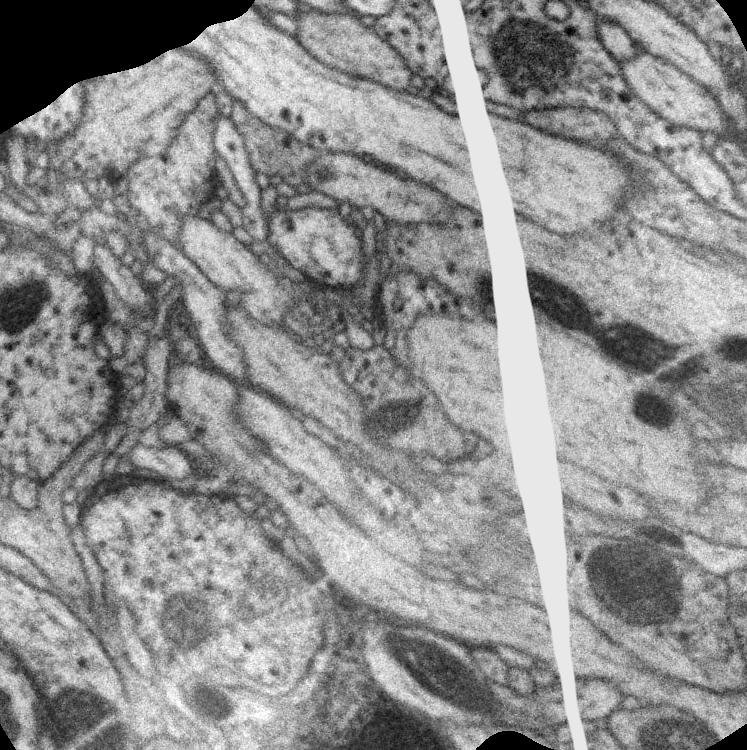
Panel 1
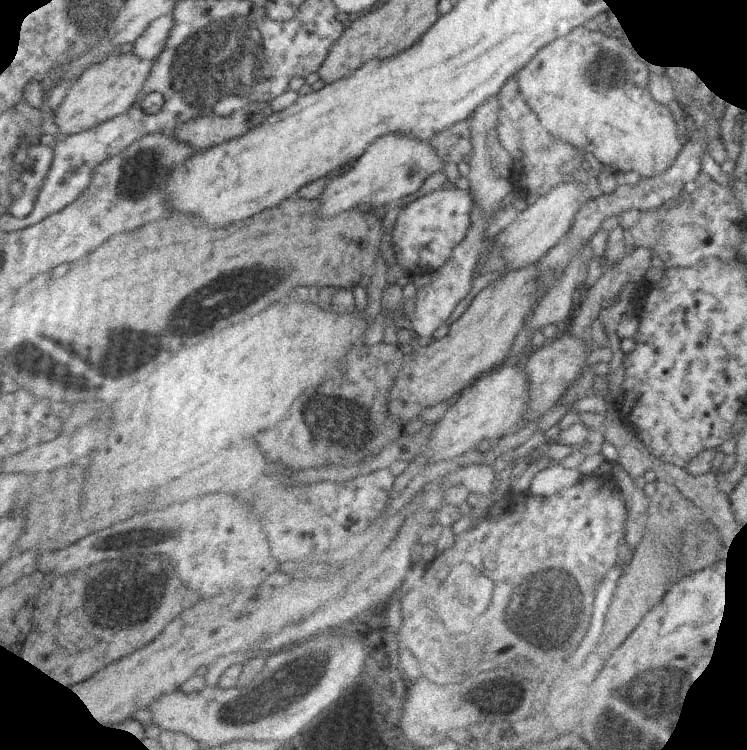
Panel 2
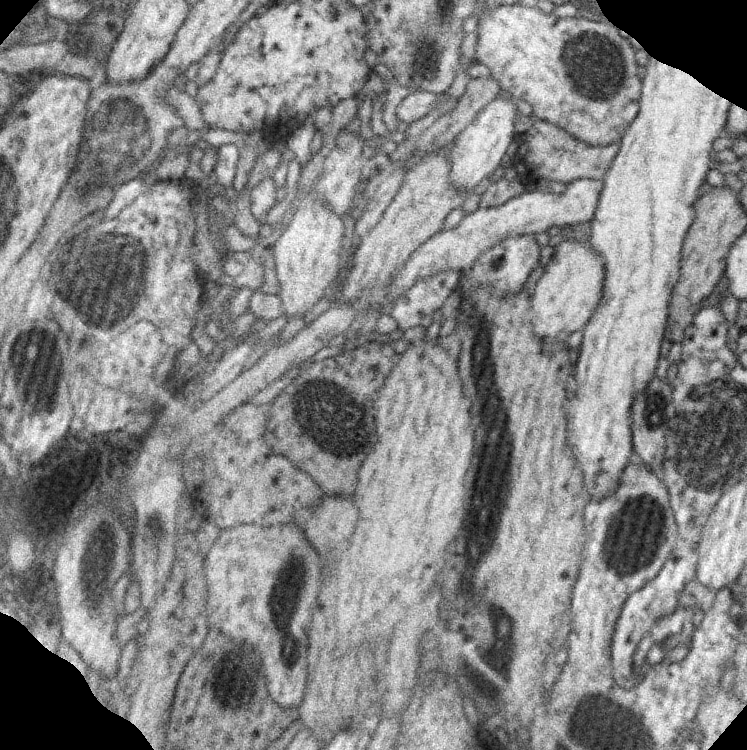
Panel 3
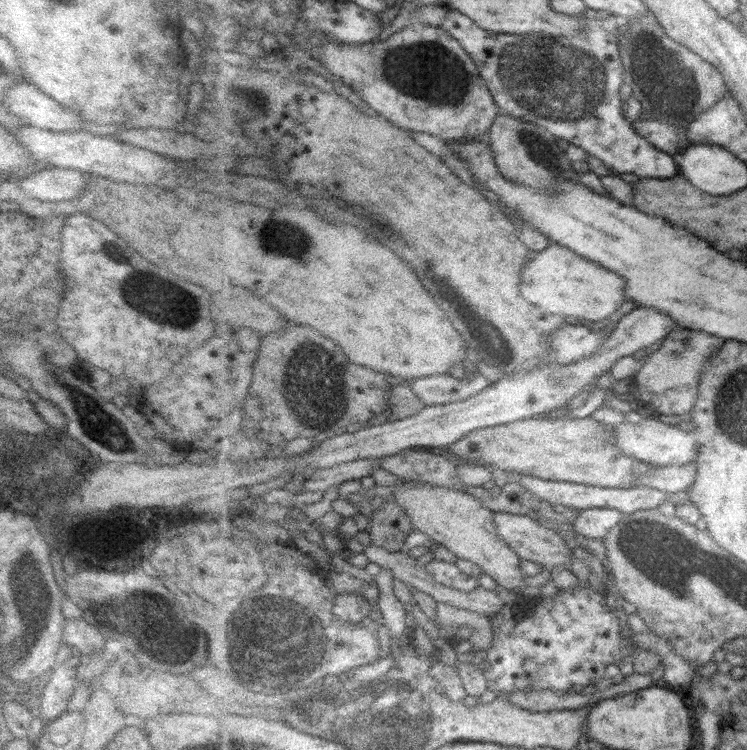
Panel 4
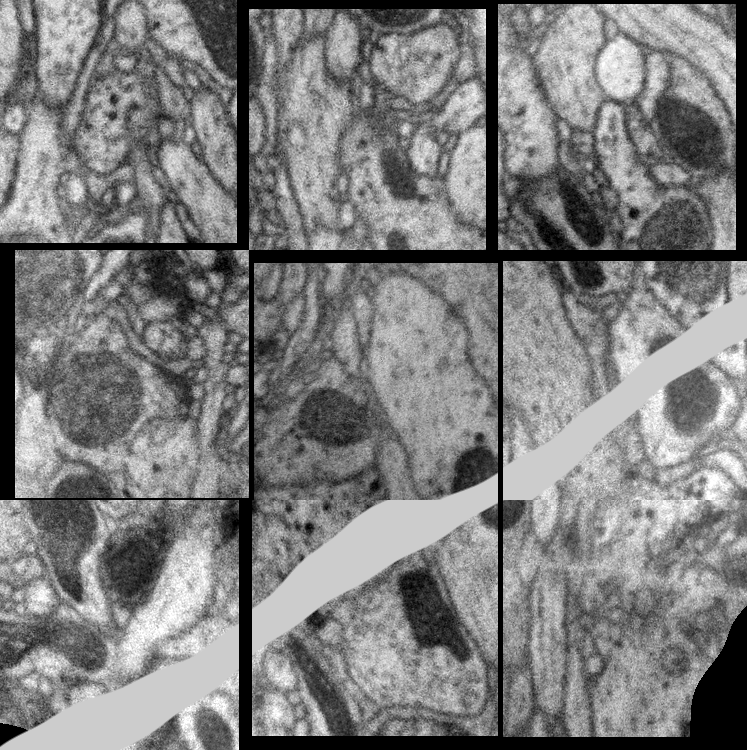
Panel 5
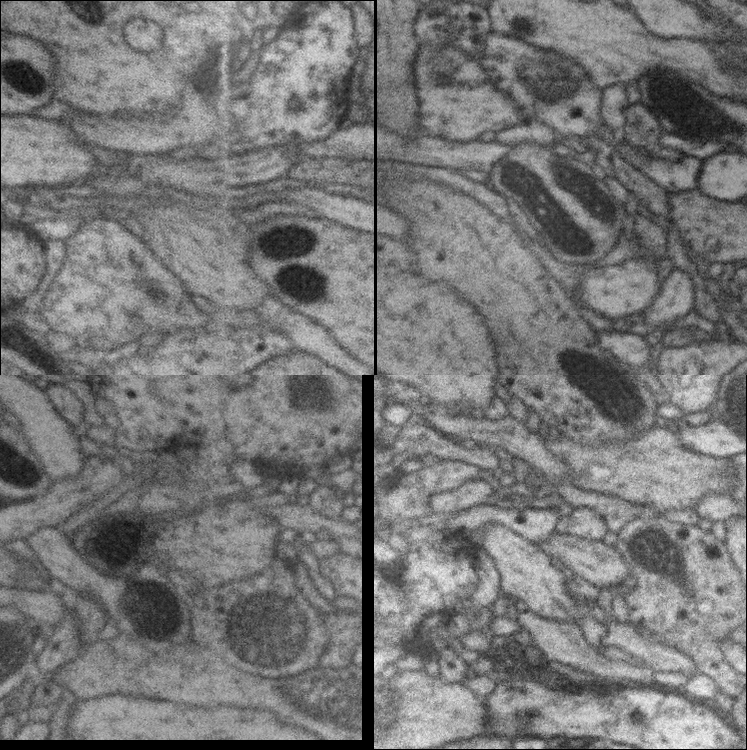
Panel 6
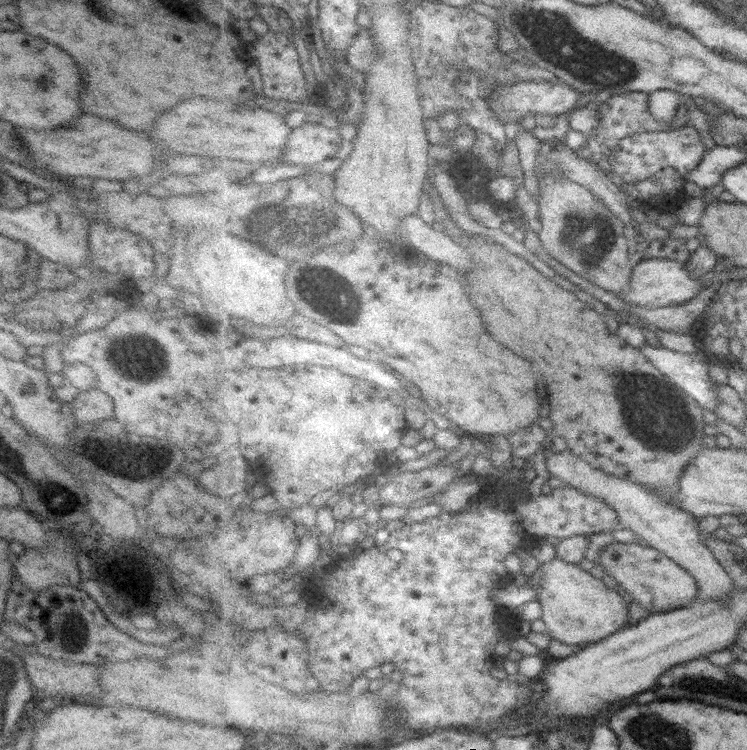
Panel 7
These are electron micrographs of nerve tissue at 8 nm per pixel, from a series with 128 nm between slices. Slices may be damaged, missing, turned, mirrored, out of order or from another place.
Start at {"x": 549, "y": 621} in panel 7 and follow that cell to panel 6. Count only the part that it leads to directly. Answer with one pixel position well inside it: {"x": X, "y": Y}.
{"x": 527, "y": 573}

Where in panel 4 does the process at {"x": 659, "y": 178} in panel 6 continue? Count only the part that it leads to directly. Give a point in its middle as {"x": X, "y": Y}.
{"x": 572, "y": 85}

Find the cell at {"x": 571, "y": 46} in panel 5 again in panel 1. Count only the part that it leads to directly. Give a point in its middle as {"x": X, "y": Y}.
{"x": 339, "y": 40}

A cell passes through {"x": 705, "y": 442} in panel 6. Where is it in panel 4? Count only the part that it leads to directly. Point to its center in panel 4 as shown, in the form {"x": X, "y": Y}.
{"x": 651, "y": 442}

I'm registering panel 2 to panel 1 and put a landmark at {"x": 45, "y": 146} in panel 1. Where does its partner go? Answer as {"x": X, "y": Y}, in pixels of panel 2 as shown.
{"x": 681, "y": 136}

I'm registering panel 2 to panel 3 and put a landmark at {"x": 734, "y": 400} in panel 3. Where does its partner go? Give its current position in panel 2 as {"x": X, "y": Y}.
{"x": 244, "y": 37}

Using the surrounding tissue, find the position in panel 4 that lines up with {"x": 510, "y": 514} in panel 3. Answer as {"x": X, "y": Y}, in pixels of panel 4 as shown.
{"x": 358, "y": 180}

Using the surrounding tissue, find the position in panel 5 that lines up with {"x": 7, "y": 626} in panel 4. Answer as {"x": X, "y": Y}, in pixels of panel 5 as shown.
{"x": 26, "y": 658}

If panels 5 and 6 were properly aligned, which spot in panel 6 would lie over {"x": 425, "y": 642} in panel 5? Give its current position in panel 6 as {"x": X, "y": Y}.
{"x": 125, "y": 287}

